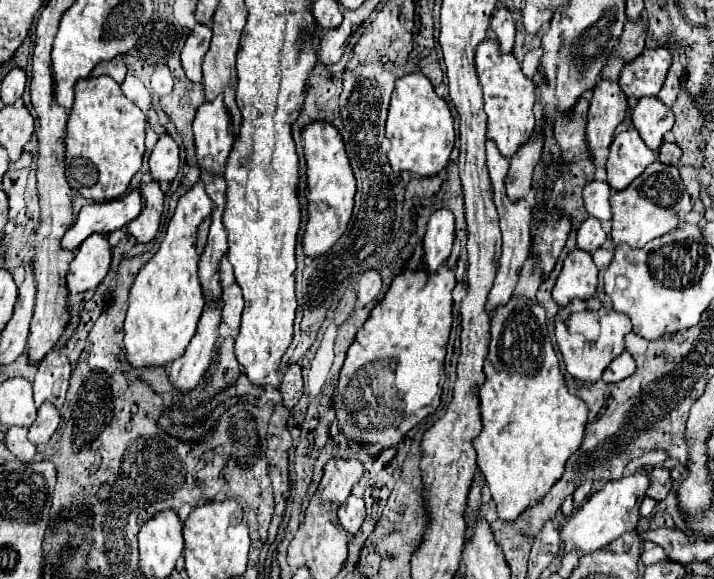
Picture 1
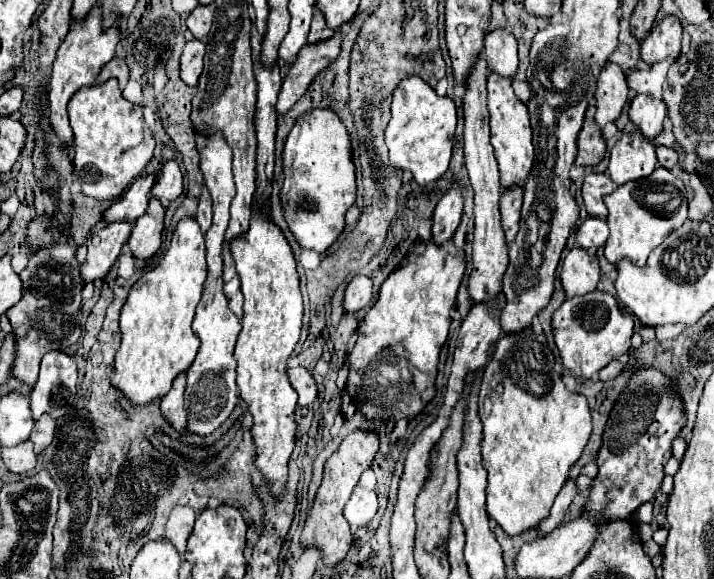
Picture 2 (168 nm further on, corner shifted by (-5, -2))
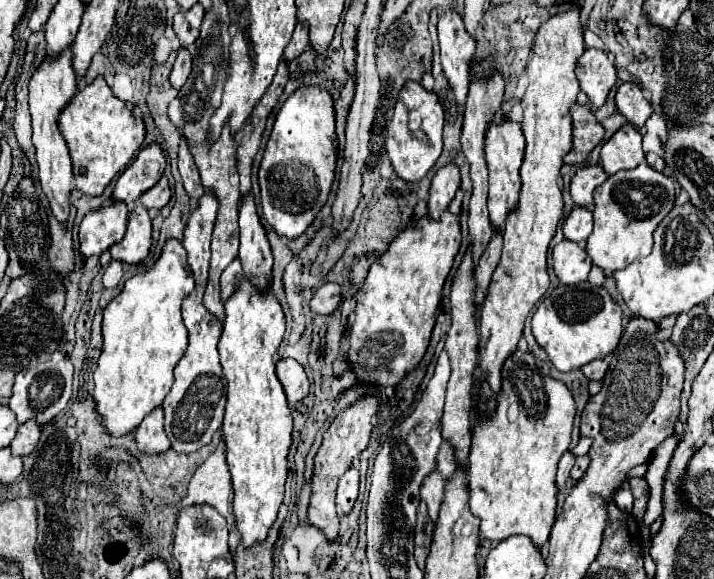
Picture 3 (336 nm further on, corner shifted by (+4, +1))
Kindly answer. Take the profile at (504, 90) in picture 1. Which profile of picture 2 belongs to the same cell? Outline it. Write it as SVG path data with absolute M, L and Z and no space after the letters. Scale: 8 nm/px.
M489 74L487 90L489 90L487 106L491 114L491 146L495 150L495 158L501 172L501 188L509 190L515 186L525 186L527 174L533 164L533 136L531 136L527 106L519 102L517 96L513 94L513 86L509 78Z

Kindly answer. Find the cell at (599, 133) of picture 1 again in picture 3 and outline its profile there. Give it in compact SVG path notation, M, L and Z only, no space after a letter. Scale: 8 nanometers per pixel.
M588 47L578 59L576 75L580 81L580 89L588 95L590 103L596 109L602 107L610 89L616 85L616 67L608 53Z

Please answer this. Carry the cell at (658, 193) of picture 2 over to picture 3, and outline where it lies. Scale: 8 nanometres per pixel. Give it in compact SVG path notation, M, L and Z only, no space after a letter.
M640 163L636 169L618 171L594 191L594 231L588 237L586 253L594 265L602 267L606 277L628 267L634 259L652 249L652 233L674 207L674 181L664 173Z

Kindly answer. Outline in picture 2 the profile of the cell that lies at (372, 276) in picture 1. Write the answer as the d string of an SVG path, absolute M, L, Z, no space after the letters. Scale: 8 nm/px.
M355 276L347 288L345 288L345 298L343 298L343 310L345 312L357 312L365 306L369 306L373 296L371 288L371 278L367 276Z

